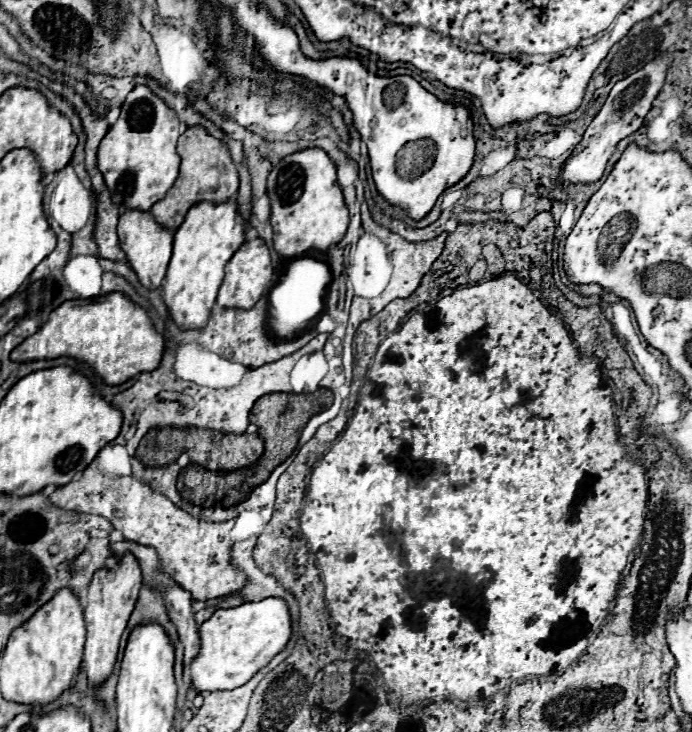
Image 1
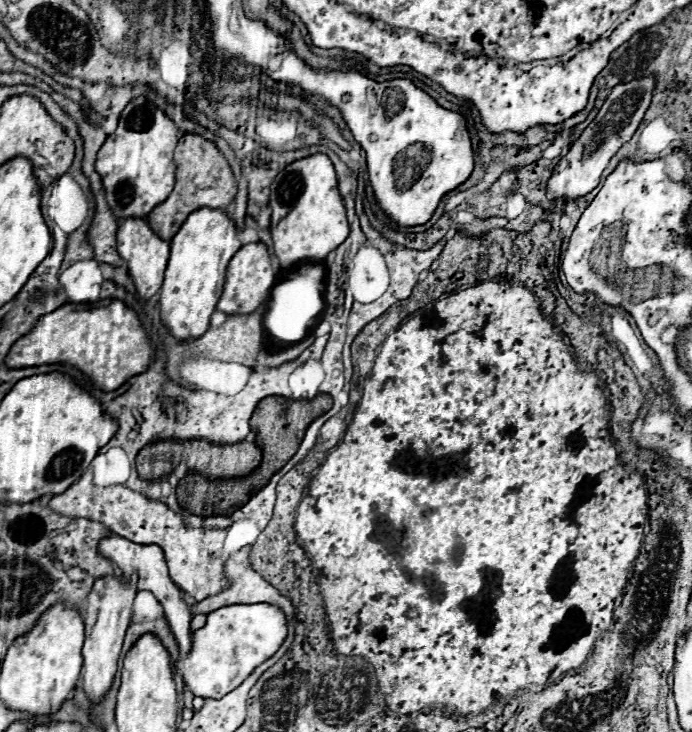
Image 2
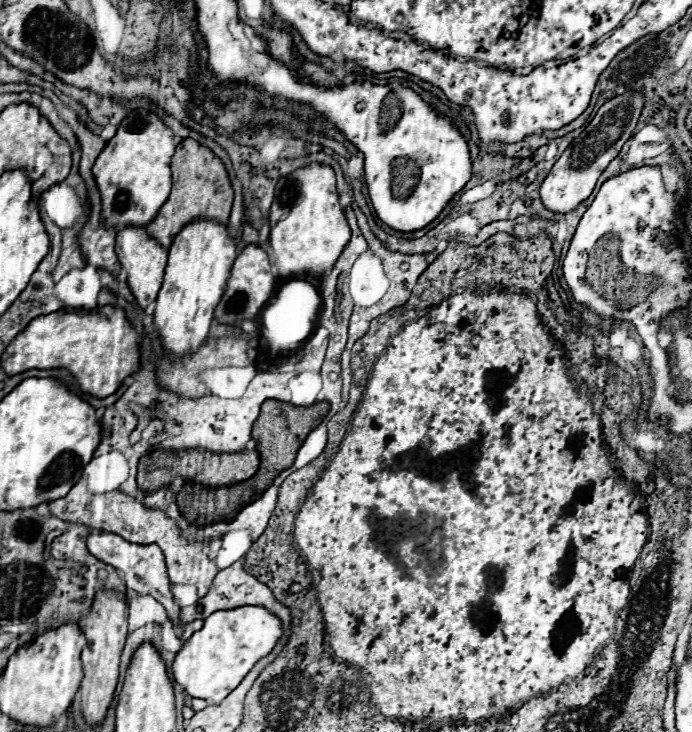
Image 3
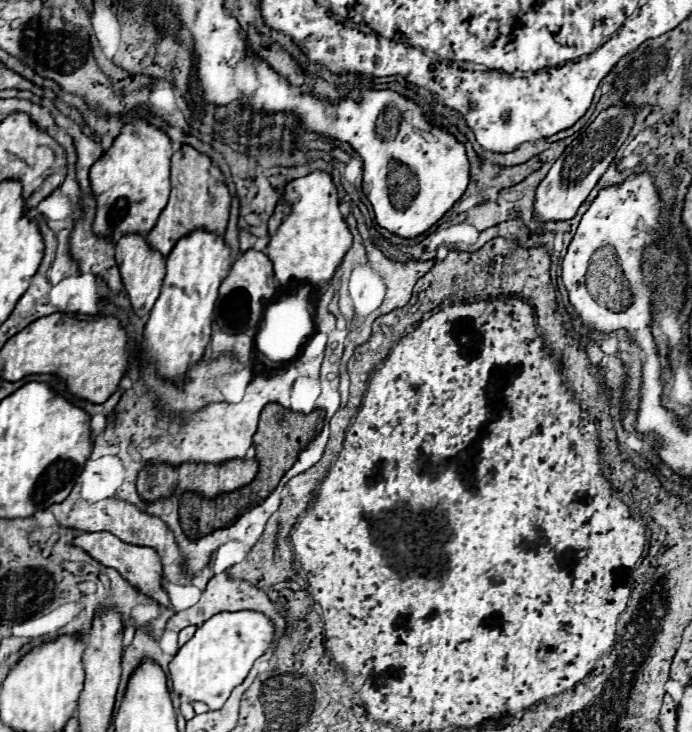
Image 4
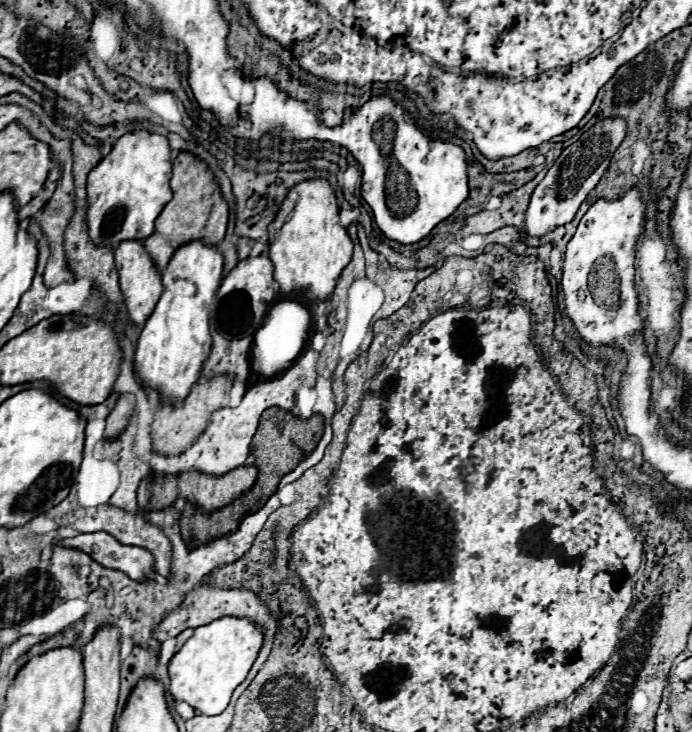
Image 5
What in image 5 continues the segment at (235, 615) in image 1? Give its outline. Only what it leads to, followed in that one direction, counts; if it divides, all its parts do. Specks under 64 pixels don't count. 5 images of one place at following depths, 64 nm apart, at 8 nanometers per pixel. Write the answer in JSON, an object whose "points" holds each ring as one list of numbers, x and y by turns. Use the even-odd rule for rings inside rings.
{"points":[[218,618,206,626,194,628,194,634,188,642,176,652,168,664,170,688,168,692,176,702,188,702,194,710,200,710,204,716,220,714,234,692,234,688,246,678,250,666,254,664,264,634,248,618]]}

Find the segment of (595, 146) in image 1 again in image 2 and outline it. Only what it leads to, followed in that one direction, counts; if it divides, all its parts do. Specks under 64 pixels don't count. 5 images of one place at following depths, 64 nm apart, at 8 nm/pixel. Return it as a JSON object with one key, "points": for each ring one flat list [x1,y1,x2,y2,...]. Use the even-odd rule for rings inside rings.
{"points":[[652,76,636,78,632,82,616,86,612,90,612,94,604,102,604,106,596,114,596,118,588,124,588,128,580,134,580,138,570,146,568,154,562,156,560,162,554,166,554,172,546,184,546,196,550,200,564,200,564,202,578,200,598,186,600,176,602,176,604,168,608,166,610,158,620,150,620,146,624,142,628,142,634,136,638,124,642,122,644,112,650,106,652,90,654,90]]}

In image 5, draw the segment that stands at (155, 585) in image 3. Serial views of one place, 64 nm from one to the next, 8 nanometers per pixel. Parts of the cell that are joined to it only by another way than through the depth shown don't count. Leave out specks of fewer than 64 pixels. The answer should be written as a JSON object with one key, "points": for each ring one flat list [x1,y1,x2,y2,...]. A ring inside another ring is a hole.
{"points":[[106,532,80,534,74,538,64,538,56,542,64,548,76,548,92,556,104,568,126,572,132,580,146,580,148,572,154,570,152,554,138,546,124,546]]}

